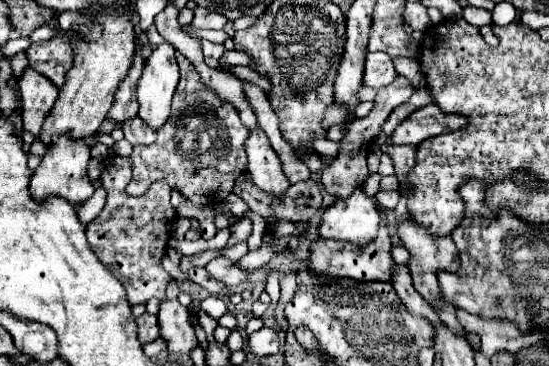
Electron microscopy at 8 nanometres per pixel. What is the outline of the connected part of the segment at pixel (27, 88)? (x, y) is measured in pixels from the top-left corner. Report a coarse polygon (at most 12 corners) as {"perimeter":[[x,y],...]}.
{"perimeter":[[30,67],[18,79],[22,129],[40,127],[58,89]]}

